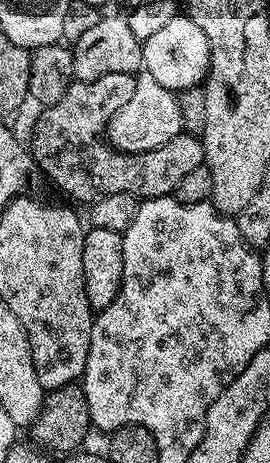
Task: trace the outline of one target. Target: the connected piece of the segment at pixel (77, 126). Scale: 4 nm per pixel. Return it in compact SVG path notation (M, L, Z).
M136 74L101 75L101 79L75 81L65 91L61 103L42 110L29 140L34 164L72 202L92 203L99 197L118 192L131 193L138 199L174 194L184 175L204 164L203 143L196 134L178 133L169 143L144 153L123 153L107 144L105 126L133 95Z

